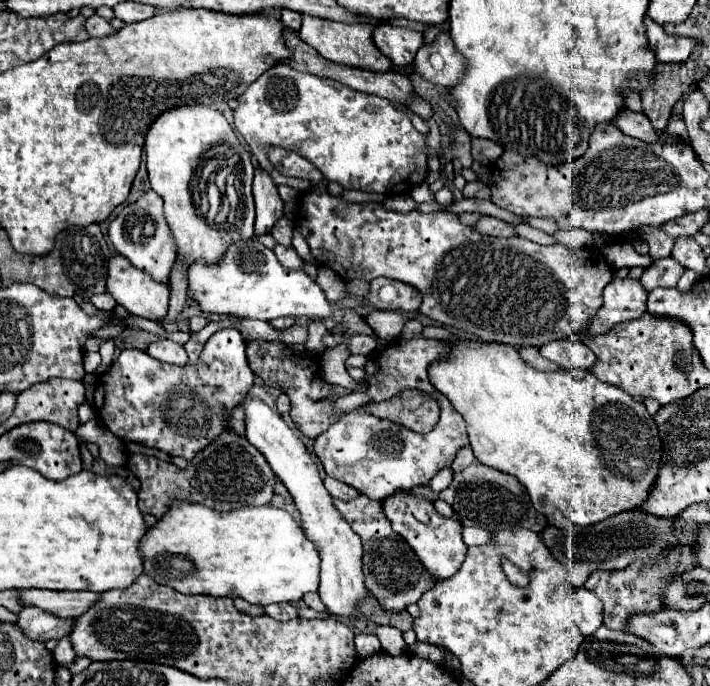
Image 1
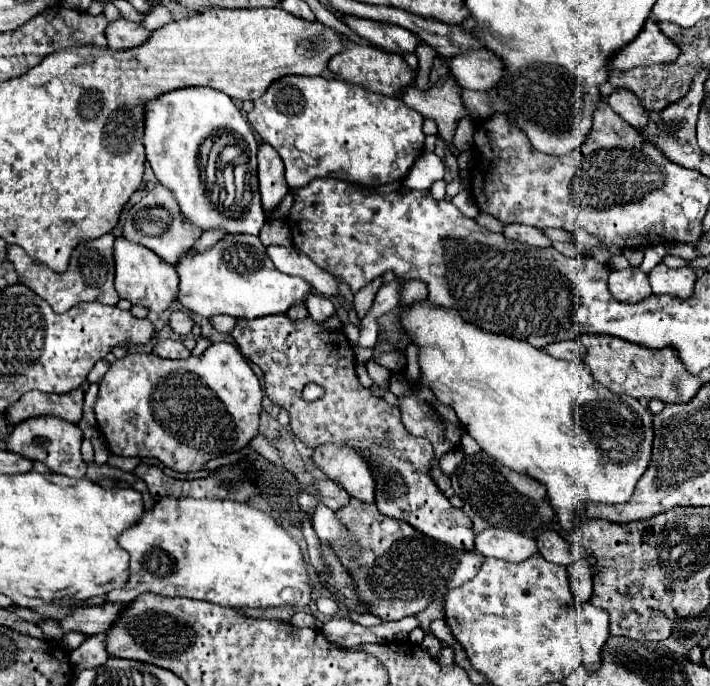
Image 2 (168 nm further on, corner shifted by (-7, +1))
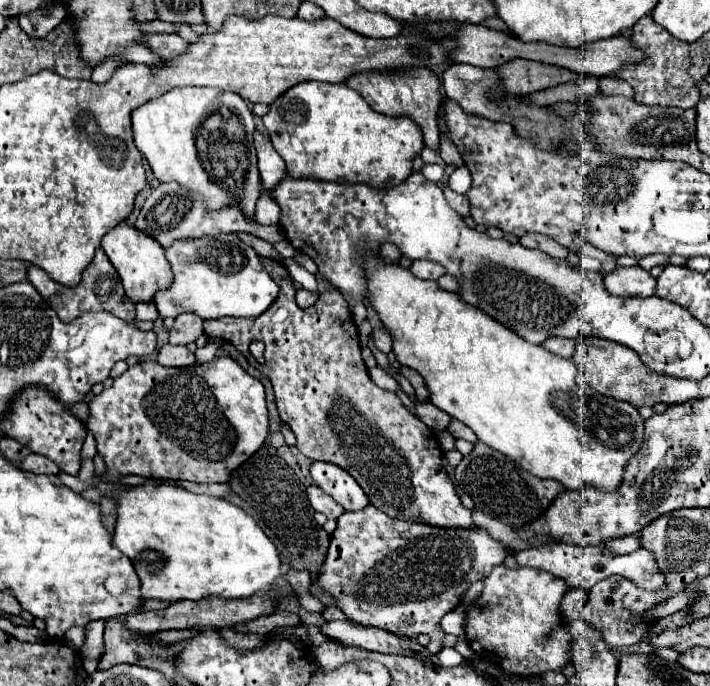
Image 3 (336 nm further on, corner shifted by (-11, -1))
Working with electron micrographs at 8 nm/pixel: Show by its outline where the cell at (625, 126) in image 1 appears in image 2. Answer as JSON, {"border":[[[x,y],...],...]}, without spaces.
{"border":[[[619,88],[607,98],[607,102],[633,128],[643,128],[647,124],[647,110],[639,104],[639,98],[631,90]]]}

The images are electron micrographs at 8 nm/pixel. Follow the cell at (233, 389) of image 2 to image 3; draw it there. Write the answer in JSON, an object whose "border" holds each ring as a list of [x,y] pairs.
{"border":[[[219,356],[189,368],[165,368],[159,362],[139,362],[89,402],[87,428],[93,432],[97,452],[107,464],[109,482],[127,474],[191,482],[227,482],[233,468],[253,456],[269,434],[265,388],[229,356]]]}

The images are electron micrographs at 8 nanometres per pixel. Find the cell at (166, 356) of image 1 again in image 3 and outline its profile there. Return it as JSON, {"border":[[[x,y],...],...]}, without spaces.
{"border":[[[165,344],[159,350],[157,362],[161,366],[191,366],[195,364],[195,356],[187,346],[173,346],[173,344]]]}

